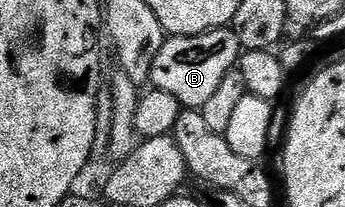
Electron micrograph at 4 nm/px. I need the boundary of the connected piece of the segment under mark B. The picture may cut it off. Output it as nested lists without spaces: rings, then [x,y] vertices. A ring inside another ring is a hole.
[[[231,27],[216,28],[197,36],[173,36],[165,39],[162,50],[154,58],[151,87],[174,94],[185,109],[199,110],[218,90],[228,71],[237,67],[241,55],[240,43]]]

